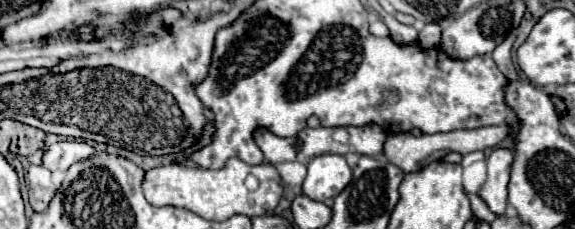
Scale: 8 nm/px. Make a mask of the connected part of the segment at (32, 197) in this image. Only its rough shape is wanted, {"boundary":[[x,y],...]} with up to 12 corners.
{"boundary":[[43,165],[29,171],[29,201],[41,213],[57,193],[51,171]]}

